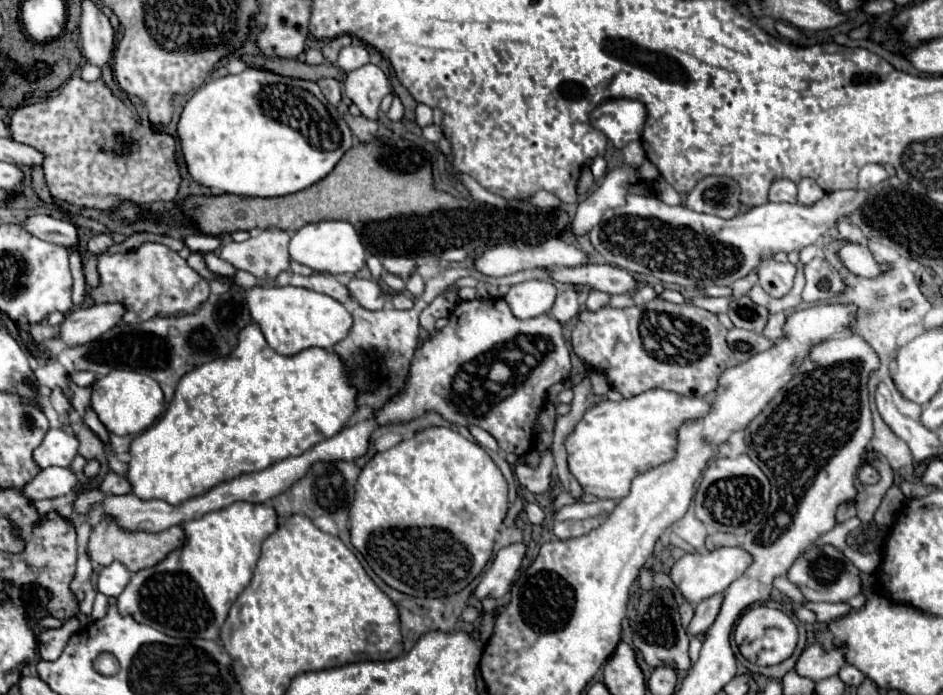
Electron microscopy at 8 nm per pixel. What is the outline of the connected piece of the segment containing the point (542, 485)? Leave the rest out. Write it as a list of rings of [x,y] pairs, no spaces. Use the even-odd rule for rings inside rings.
[[[550,449],[540,453],[540,463],[536,467],[529,467],[528,465],[517,465],[514,469],[520,485],[524,485],[530,493],[538,495],[544,493],[550,487],[550,475],[554,469],[554,459]]]

